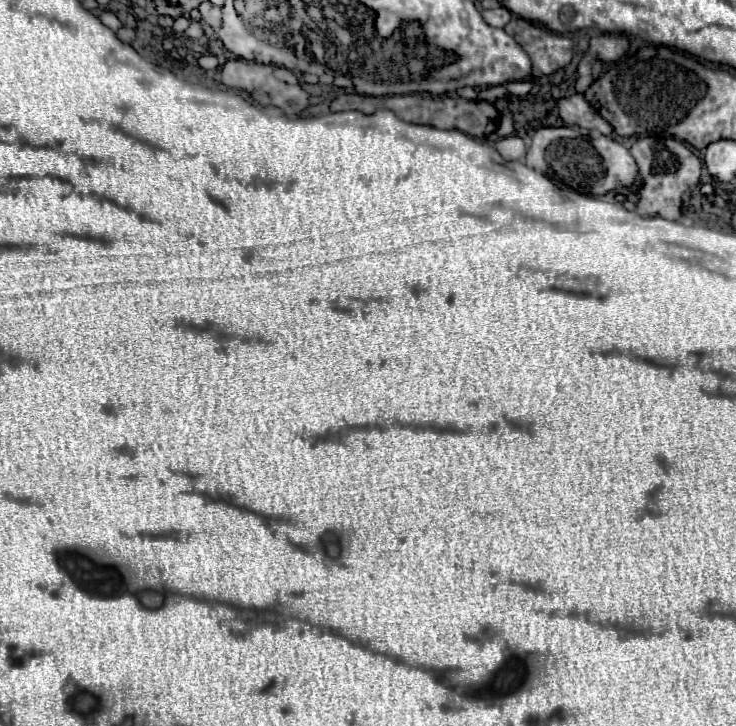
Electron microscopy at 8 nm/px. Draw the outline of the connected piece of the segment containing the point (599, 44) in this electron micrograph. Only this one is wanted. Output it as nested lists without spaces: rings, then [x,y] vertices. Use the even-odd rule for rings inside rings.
[[[601,34],[601,36],[595,36],[589,40],[587,56],[591,60],[613,62],[613,60],[619,60],[627,50],[629,50],[629,42],[623,36]]]

